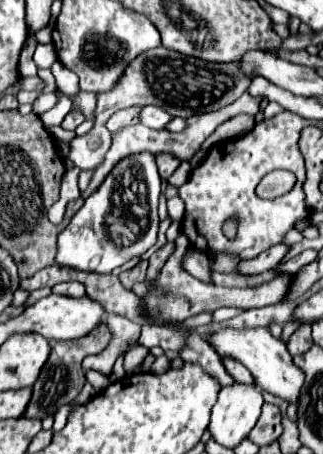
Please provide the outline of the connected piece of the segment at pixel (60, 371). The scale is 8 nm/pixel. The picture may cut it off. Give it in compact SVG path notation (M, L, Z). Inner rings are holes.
M101 325L101 329L97 329L97 333L89 333L89 337L81 337L81 341L53 341L51 339L49 341L51 355L33 385L33 397L31 397L31 403L27 405L27 411L23 417L43 419L43 417L55 415L55 411L61 405L67 405L69 401L73 401L85 385L85 371L81 367L81 361L87 355L101 353L109 345L109 341L111 341L111 331L107 325Z

